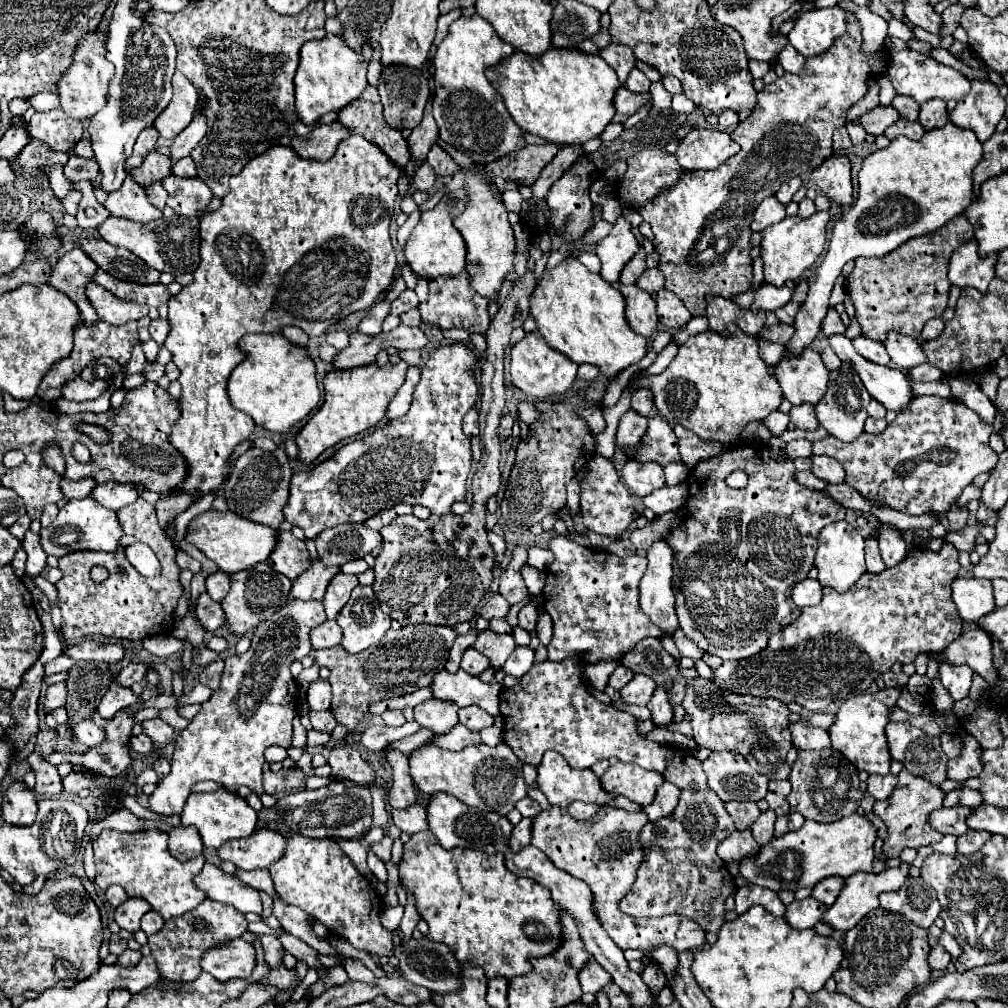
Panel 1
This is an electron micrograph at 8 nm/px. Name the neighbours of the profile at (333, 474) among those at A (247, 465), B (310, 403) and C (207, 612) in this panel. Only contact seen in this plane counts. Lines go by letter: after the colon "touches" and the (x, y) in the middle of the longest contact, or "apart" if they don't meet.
A: touches (287, 498)
B: apart
C: apart

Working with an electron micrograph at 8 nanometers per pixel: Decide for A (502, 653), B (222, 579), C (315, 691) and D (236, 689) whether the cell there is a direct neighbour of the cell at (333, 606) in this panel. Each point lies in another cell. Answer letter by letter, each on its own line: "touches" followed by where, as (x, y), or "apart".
A: apart
B: apart
C: apart
D: touches (324, 609)

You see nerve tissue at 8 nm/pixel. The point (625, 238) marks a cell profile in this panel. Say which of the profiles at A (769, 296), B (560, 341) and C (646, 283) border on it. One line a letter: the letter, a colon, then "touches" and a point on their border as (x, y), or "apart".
A: apart
B: touches (605, 280)
C: apart

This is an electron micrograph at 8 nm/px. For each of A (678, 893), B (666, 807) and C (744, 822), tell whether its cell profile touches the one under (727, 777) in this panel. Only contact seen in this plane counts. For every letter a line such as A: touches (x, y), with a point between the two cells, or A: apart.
A: touches (708, 785)
B: apart
C: touches (741, 800)

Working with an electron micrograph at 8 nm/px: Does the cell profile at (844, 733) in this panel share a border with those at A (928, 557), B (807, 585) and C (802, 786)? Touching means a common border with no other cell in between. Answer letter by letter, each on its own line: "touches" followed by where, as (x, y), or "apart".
A: touches (852, 695)
B: apart
C: touches (845, 758)

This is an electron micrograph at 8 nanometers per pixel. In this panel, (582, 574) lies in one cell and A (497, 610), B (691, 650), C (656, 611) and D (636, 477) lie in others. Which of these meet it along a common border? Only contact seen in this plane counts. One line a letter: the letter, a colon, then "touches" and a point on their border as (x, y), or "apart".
A: apart
B: touches (676, 646)
C: touches (640, 605)
D: apart

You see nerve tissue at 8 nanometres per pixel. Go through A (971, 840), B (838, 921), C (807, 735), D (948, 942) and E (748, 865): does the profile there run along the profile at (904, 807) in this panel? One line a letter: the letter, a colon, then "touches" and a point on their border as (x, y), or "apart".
A: apart
B: touches (880, 871)
C: apart
D: apart
E: touches (872, 864)

